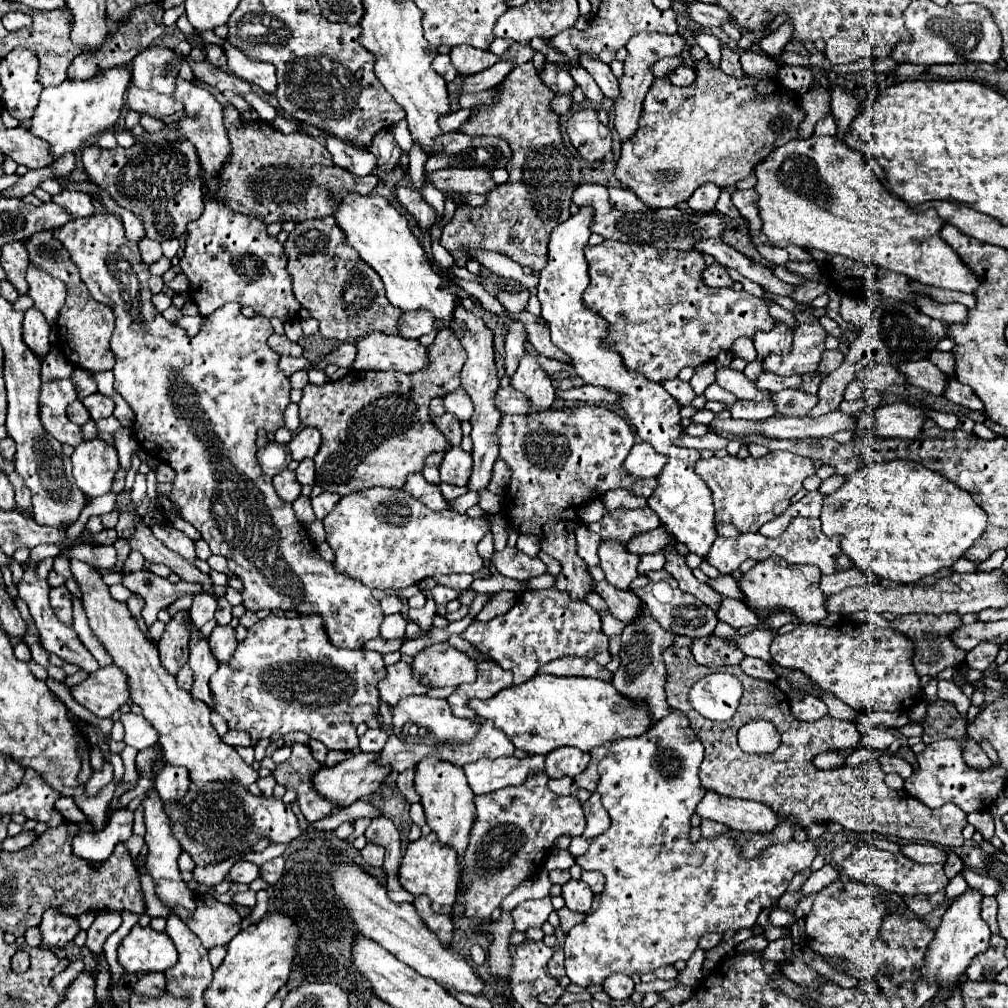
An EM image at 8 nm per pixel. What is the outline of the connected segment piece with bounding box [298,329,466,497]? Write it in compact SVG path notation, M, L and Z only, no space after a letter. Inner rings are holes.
M440 329L436 341L426 347L430 355L430 365L416 373L404 375L398 371L350 371L346 377L326 383L326 385L306 385L302 389L300 421L302 425L316 425L322 433L322 445L314 457L316 463L316 483L328 493L340 497L356 493L370 487L390 487L400 489L410 473L422 471L424 459L434 451L444 451L448 447L446 437L434 427L428 415L428 405L432 397L444 397L460 385L460 369L466 361L466 351L458 337L450 329Z

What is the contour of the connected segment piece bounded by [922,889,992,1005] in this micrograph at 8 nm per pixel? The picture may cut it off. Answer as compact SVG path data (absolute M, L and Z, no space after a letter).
M966 889L966 893L962 893L950 907L948 911L942 915L942 923L934 933L934 939L928 947L926 953L926 961L922 967L922 977L930 983L938 985L938 993L934 995L932 1003L938 1005L946 999L952 997L952 993L958 989L960 977L966 973L970 961L978 955L984 953L990 945L990 929L988 925L982 921L980 917L980 901L982 901L982 893L978 889Z

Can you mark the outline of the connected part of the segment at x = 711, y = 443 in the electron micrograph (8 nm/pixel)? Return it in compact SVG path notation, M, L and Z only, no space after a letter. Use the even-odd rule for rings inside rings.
M708 431L704 437L698 437L698 439L682 433L682 437L678 437L678 445L686 445L686 447L692 447L692 449L698 449L698 451L702 451L702 449L716 451L716 449L726 449L728 439L718 435L718 433L712 433L712 431Z

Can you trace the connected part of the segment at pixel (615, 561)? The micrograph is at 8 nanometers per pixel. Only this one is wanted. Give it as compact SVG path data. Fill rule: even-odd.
M602 541L598 549L600 567L606 575L606 581L616 589L630 589L630 583L638 577L636 565L640 557L626 551L626 547L616 541Z

